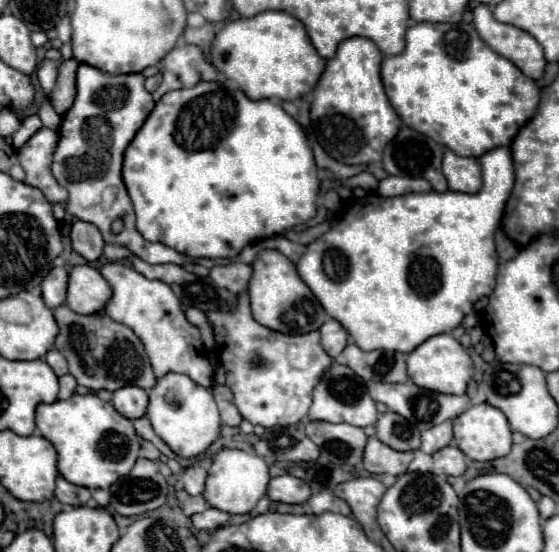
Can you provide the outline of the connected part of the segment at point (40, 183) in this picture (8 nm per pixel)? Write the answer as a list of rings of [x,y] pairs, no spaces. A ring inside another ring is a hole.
[[[42,127],[30,137],[30,141],[22,149],[18,149],[18,159],[22,169],[26,171],[26,185],[40,189],[50,203],[64,203],[68,199],[68,193],[50,173],[56,145],[58,133],[48,127]]]

